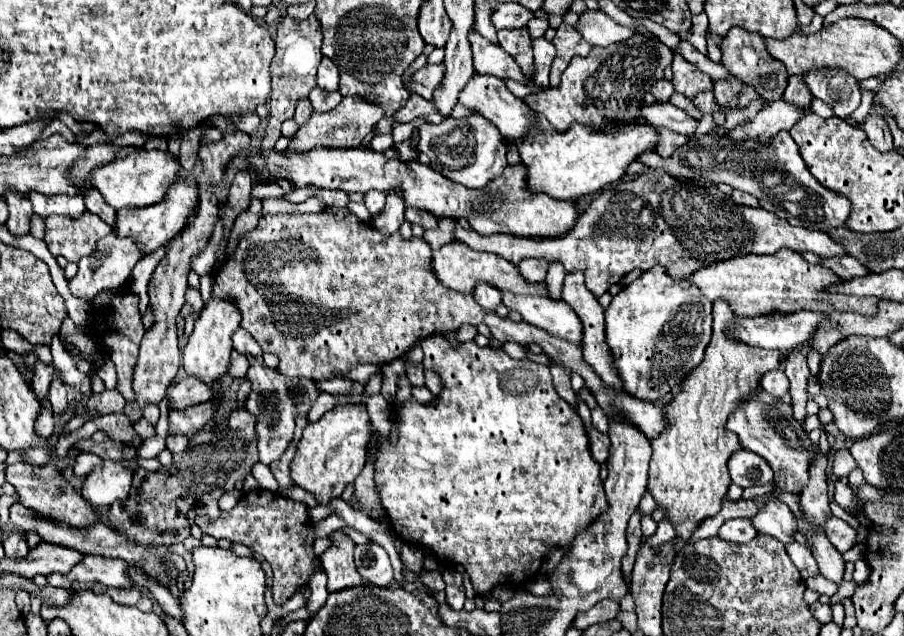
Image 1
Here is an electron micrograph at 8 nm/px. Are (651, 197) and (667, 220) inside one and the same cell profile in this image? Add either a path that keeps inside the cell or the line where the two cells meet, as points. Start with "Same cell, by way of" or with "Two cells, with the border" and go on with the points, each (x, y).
Same cell, by way of (665, 213)

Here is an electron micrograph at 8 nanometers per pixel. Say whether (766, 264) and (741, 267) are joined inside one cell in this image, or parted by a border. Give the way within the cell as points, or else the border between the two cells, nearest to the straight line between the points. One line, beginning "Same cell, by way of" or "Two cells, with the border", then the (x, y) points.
Same cell, by way of (757, 273)

